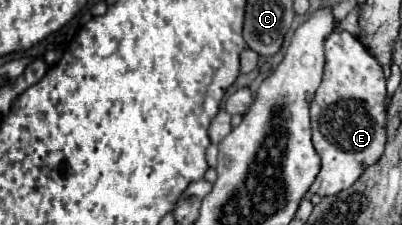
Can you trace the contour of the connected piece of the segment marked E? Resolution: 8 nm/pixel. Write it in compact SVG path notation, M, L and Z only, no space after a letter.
M330 32L324 40L324 78L310 106L312 142L322 158L322 168L310 186L312 194L332 196L350 188L362 170L374 164L386 142L384 134L384 94L386 78L374 56L348 32Z

